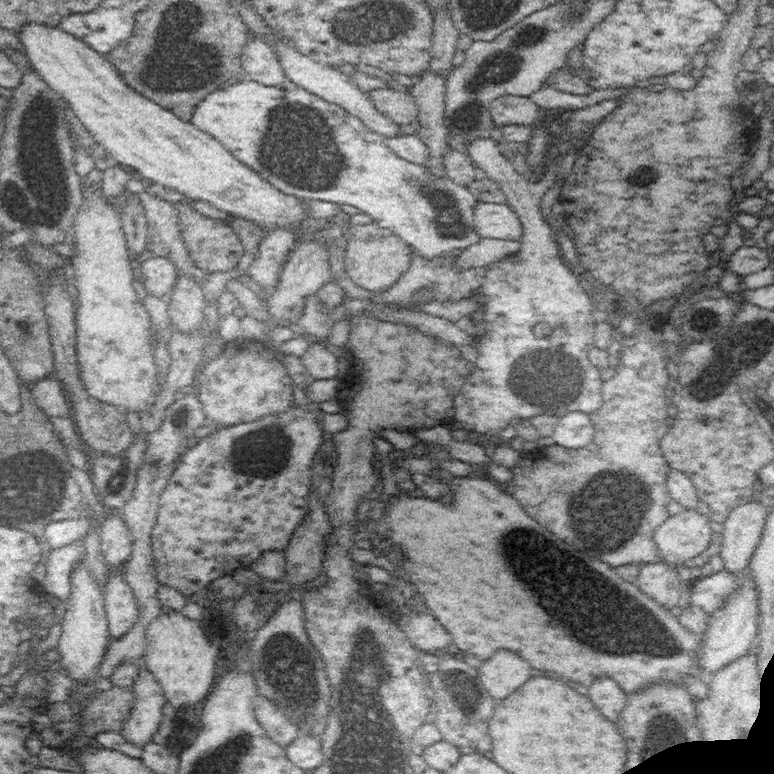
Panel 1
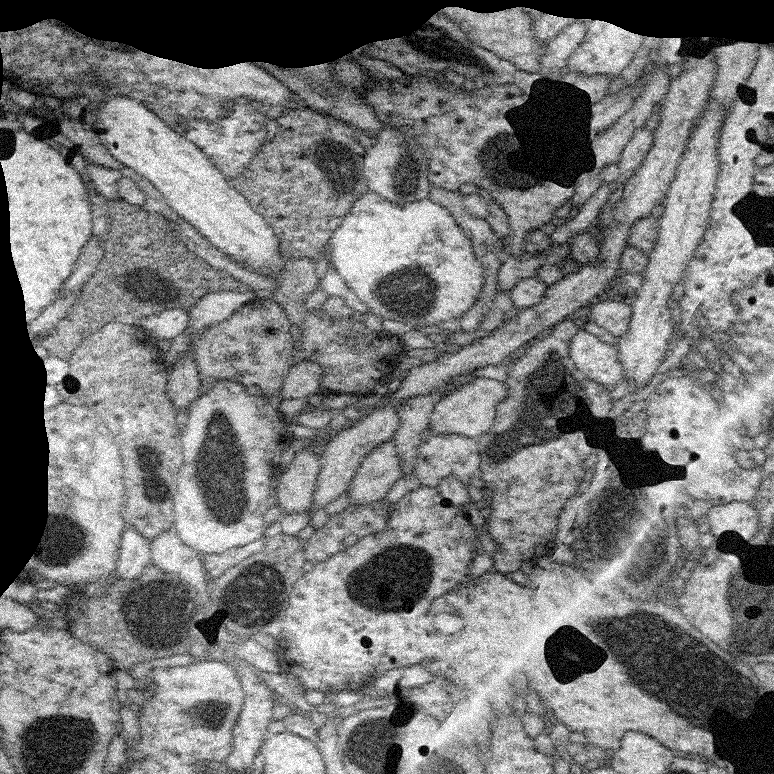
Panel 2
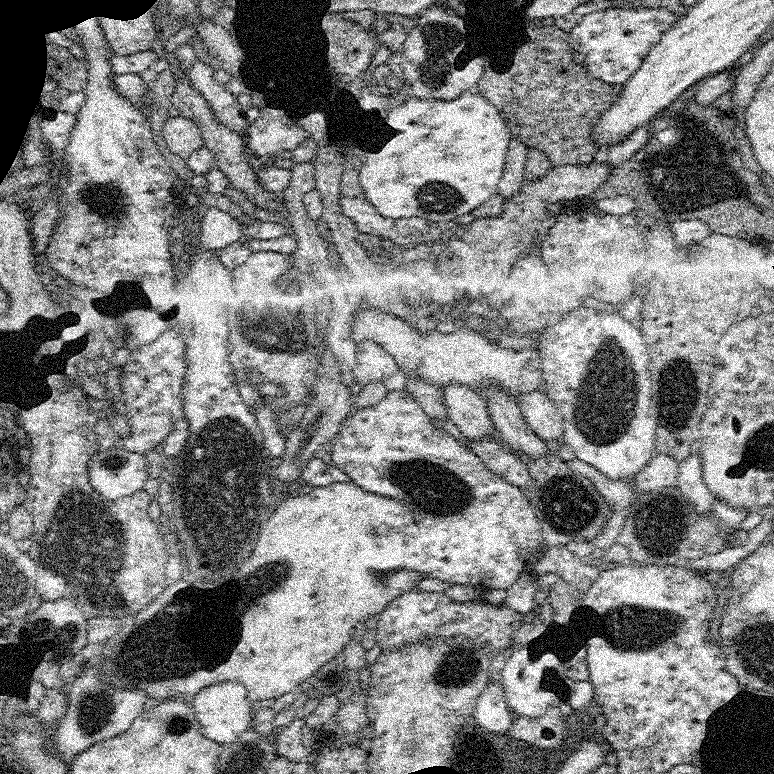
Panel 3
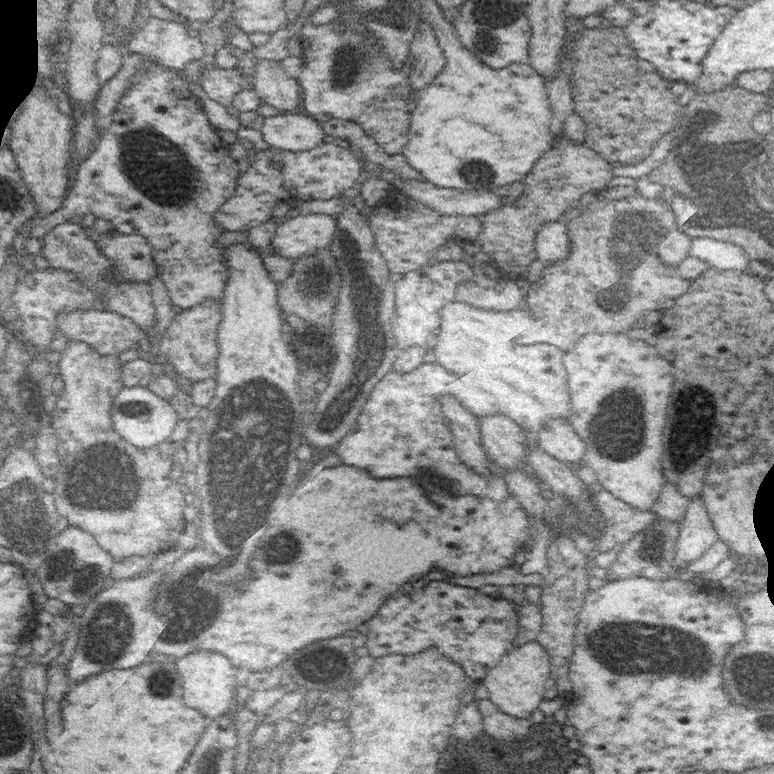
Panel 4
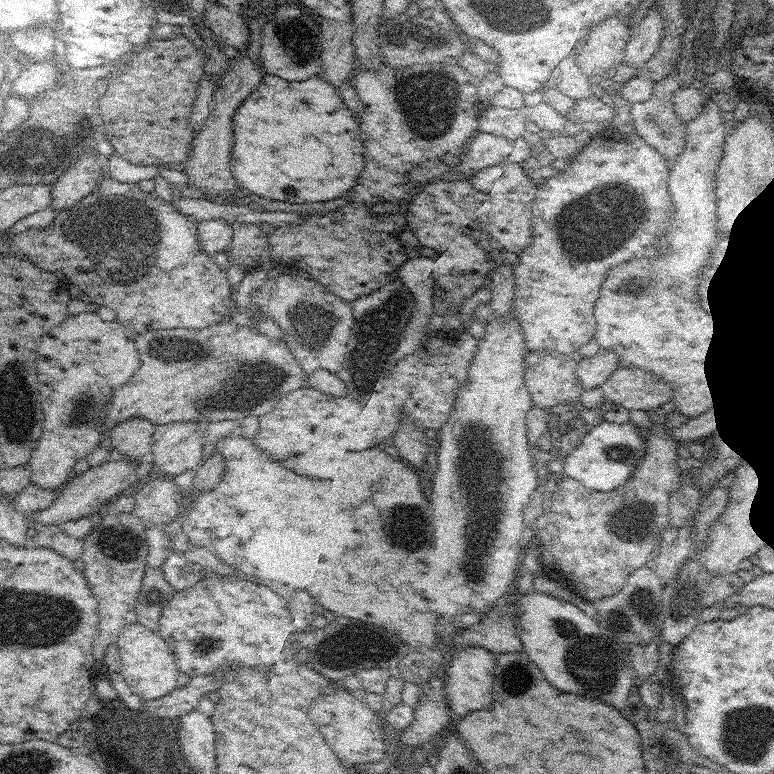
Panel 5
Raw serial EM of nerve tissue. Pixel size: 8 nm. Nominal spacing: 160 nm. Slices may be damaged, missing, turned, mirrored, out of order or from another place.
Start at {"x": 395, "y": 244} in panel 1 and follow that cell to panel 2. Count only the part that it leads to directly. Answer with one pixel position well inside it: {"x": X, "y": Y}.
{"x": 470, "y": 411}

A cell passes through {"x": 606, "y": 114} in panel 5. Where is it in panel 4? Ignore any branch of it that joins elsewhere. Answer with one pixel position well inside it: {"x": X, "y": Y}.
{"x": 219, "y": 84}

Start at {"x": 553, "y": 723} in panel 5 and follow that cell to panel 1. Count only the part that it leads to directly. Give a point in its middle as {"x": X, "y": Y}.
{"x": 572, "y": 760}

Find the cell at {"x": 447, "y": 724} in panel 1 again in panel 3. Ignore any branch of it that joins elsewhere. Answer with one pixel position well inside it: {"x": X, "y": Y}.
{"x": 242, "y": 764}

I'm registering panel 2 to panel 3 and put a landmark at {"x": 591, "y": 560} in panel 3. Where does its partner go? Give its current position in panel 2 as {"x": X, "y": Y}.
{"x": 238, "y": 651}

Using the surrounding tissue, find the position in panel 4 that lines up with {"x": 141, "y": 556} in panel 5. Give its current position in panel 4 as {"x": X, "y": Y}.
{"x": 539, "y": 575}

